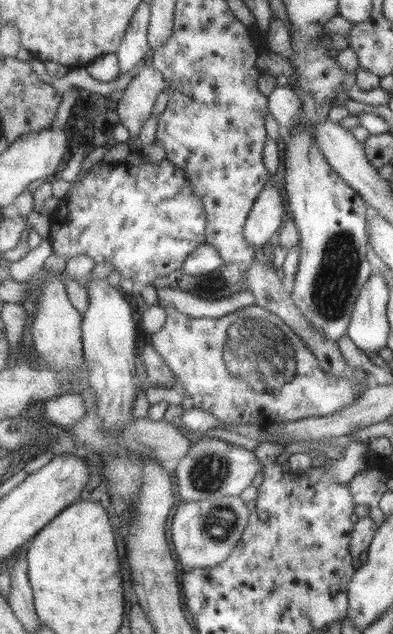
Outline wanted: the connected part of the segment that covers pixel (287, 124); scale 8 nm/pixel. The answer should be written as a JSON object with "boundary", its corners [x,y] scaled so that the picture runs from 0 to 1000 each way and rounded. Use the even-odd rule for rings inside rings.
{"boundary":[[[702,136],[682,148],[682,180],[702,189],[705,197],[730,208],[758,197],[758,178],[768,161],[738,136]]]}

